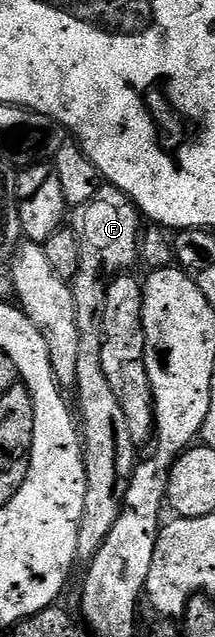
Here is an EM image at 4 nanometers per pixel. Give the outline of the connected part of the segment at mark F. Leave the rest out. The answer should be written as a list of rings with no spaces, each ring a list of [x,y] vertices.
[[[102,185],[95,193],[95,197],[91,197],[91,201],[87,201],[83,205],[72,208],[71,211],[71,229],[77,235],[77,240],[81,246],[81,256],[79,257],[79,269],[76,277],[71,280],[73,288],[73,296],[75,297],[75,309],[77,310],[77,324],[79,325],[79,362],[77,362],[77,386],[75,394],[77,394],[77,403],[81,406],[81,415],[79,411],[79,434],[83,440],[83,450],[85,452],[85,472],[87,473],[87,497],[83,501],[83,517],[79,521],[79,541],[77,542],[77,558],[81,561],[92,560],[93,554],[99,550],[101,543],[107,537],[107,533],[111,533],[111,529],[115,525],[115,521],[121,516],[121,508],[127,489],[129,488],[129,479],[133,475],[135,466],[135,458],[133,459],[133,450],[135,444],[131,437],[131,429],[127,429],[127,417],[123,417],[123,405],[119,405],[119,401],[115,397],[115,389],[111,389],[111,385],[107,382],[107,373],[103,373],[103,361],[101,360],[101,312],[105,309],[105,288],[107,281],[115,275],[128,272],[133,266],[139,263],[139,248],[141,246],[141,238],[143,232],[143,219],[137,209],[137,204],[133,202],[129,196],[124,195],[119,188],[112,185]]]

